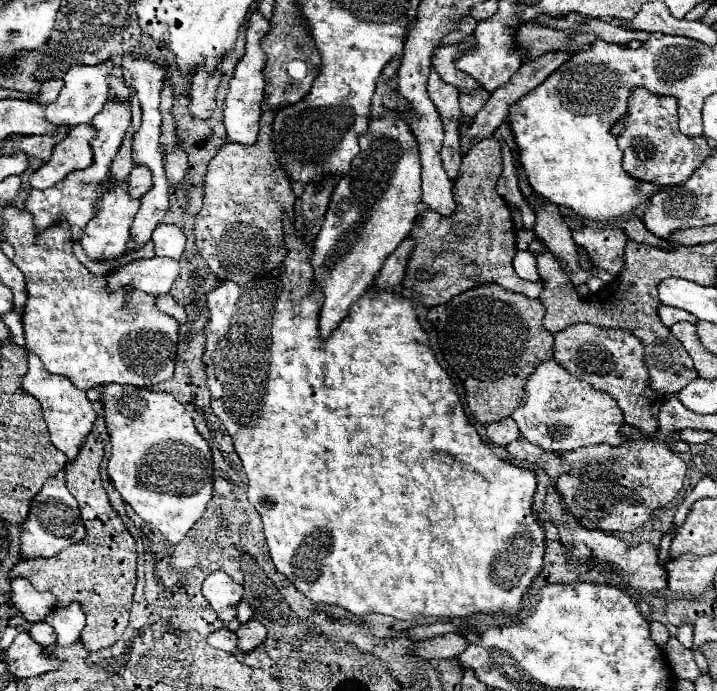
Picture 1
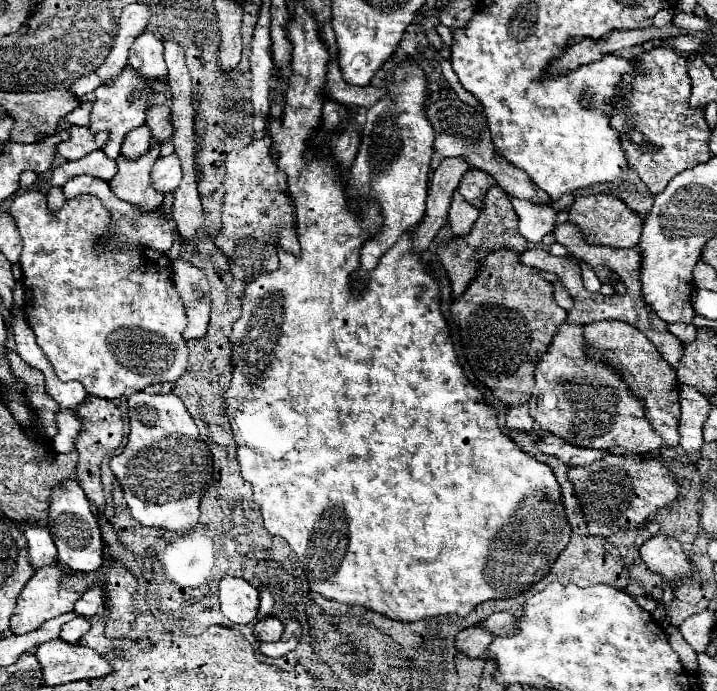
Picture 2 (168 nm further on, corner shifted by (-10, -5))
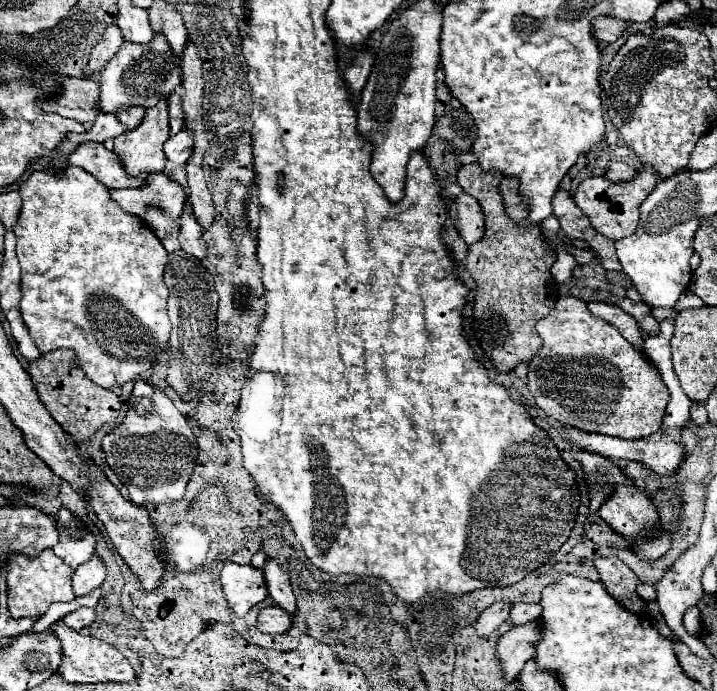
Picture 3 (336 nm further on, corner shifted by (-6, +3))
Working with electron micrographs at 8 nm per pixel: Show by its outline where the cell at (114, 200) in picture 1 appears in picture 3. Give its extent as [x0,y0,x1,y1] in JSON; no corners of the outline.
[114,98,170,176]

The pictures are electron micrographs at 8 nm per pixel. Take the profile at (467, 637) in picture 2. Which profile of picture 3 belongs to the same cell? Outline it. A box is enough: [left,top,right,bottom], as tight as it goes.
[474,602,512,636]

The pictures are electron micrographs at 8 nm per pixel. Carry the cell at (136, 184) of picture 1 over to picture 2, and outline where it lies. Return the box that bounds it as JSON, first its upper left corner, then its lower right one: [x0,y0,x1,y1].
[152,152,182,192]

